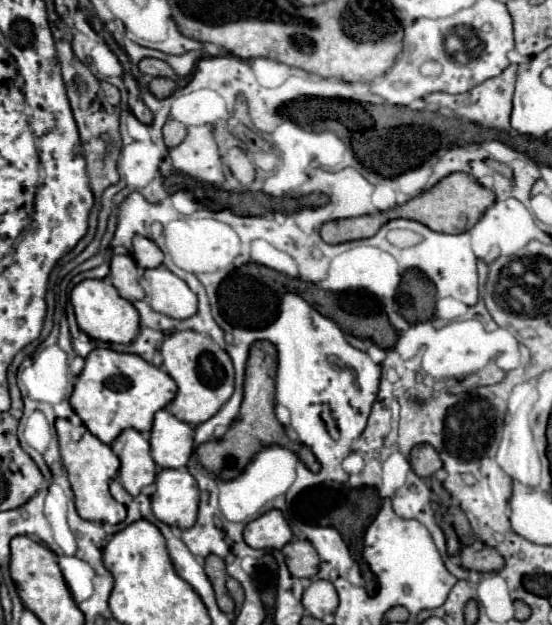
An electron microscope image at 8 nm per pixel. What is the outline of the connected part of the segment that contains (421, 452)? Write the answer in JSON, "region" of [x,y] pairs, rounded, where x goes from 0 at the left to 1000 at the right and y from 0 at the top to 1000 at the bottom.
{"region":[[[755,710],[748,720],[745,720],[745,730],[741,730],[741,739],[745,739],[745,749],[755,762],[763,765],[777,765],[784,762],[795,749],[803,749],[803,739],[792,726],[792,720],[777,710]]]}

